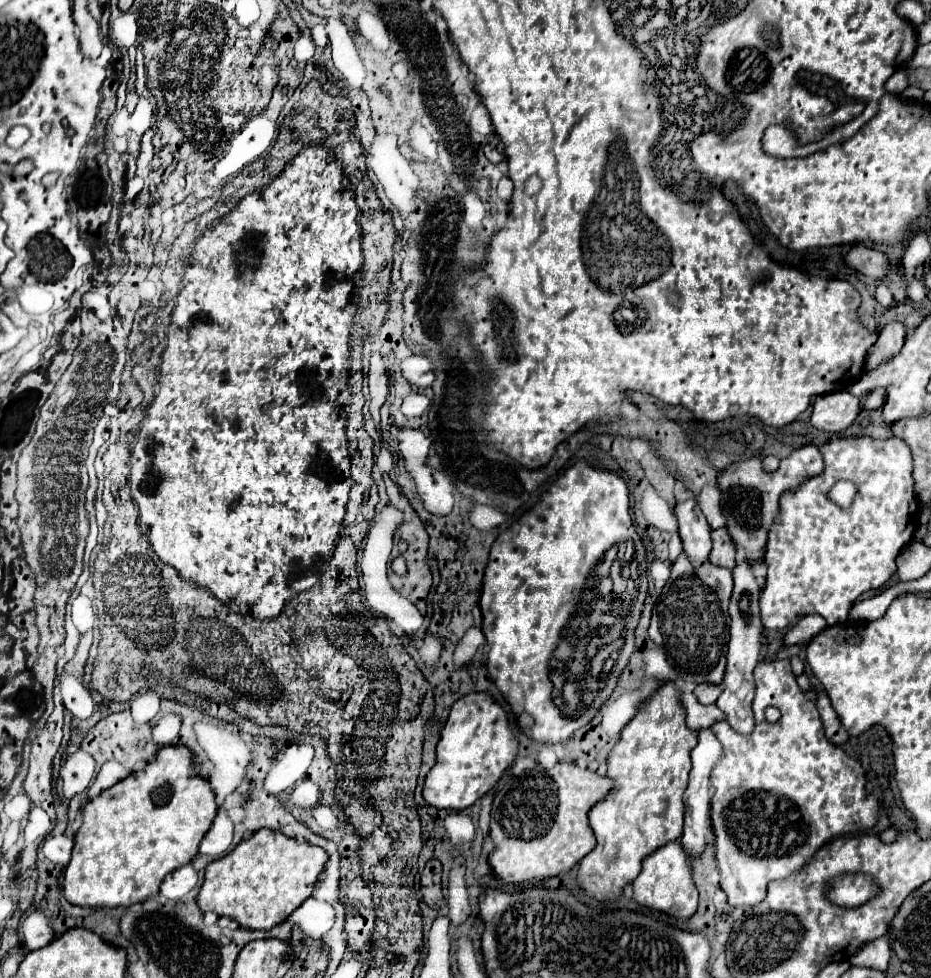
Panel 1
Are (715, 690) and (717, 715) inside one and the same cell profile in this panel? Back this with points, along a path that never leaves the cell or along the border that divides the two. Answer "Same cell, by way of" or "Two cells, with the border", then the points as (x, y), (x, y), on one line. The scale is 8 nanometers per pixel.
Two cells, with the border (691, 690), (693, 694), (696, 696), (696, 699), (698, 699), (700, 703), (706, 705), (716, 704)

